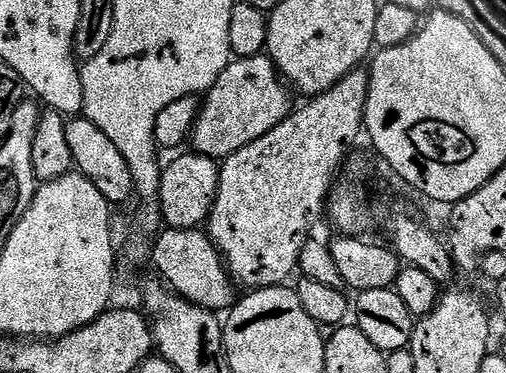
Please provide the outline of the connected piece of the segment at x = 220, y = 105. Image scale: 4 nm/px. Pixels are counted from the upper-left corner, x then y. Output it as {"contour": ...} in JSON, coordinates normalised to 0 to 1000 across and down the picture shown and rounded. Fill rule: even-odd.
{"contour":[[[530,145],[462,158],[395,271],[397,303],[377,367],[379,405],[437,434],[464,413],[464,402],[480,402],[480,391],[520,370],[520,359],[543,349],[571,311],[569,244],[565,217]]]}

